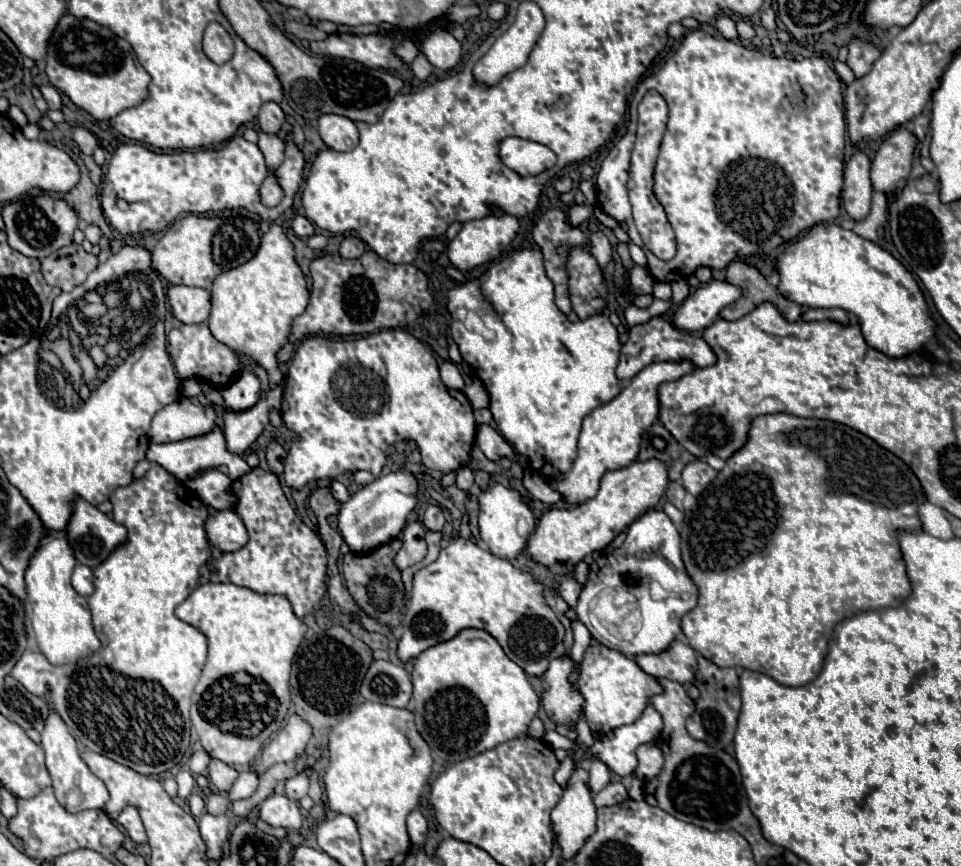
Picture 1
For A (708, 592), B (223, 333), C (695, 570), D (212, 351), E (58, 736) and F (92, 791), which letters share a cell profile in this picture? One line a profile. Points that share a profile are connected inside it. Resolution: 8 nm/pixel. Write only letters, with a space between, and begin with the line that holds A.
A C
B
D
E F

